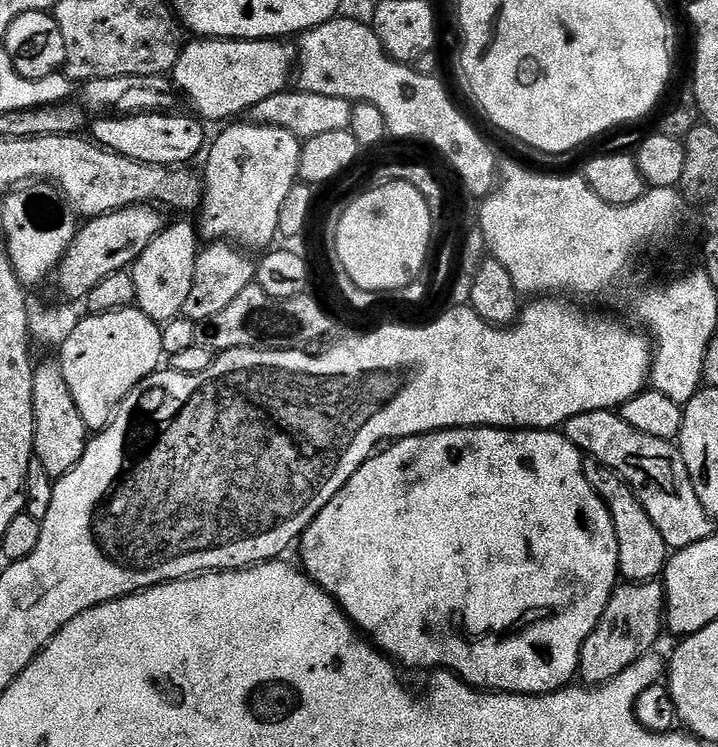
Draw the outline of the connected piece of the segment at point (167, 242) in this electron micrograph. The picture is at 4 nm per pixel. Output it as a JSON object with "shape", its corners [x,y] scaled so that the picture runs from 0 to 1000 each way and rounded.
{"shape":[[[235,299],[226,307],[220,319],[214,319],[214,324],[198,335],[181,360],[189,390],[188,411],[219,431],[247,427],[259,410],[265,383],[270,383],[270,356],[280,331],[274,307],[269,301],[266,305],[262,300]]]}

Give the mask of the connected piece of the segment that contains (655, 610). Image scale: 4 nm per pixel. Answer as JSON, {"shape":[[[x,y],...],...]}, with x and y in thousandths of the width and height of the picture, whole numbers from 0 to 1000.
{"shape":[[[918,775],[869,779],[852,793],[850,806],[844,806],[844,817],[838,817],[838,827],[833,838],[816,854],[808,871],[808,893],[805,905],[815,917],[829,918],[850,913],[866,897],[872,897],[883,886],[909,871],[914,855],[928,841],[928,805],[925,784]]]}

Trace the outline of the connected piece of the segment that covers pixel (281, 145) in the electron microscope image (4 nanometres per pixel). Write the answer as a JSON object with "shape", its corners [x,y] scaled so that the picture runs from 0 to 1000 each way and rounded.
{"shape":[[[323,163],[313,177],[301,182],[288,199],[290,221],[281,229],[281,272],[276,280],[276,311],[290,324],[322,324],[336,333],[368,335],[379,320],[386,320],[390,304],[387,286],[393,286],[393,270],[398,260],[415,245],[418,233],[418,199],[421,189],[393,169],[352,163]]]}

